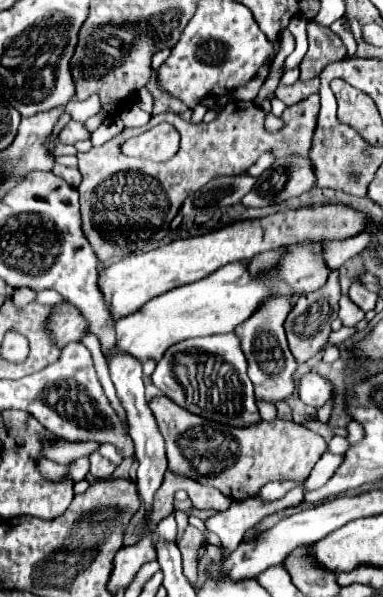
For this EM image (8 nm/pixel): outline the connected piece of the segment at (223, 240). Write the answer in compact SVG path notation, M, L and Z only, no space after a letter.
M325 204L299 210L283 210L255 220L239 220L201 236L169 242L149 252L130 253L121 262L111 264L99 272L99 290L107 302L107 308L111 310L111 314L115 314L117 320L137 312L145 302L165 294L167 290L197 282L223 268L225 264L249 260L259 252L279 246L291 246L301 240L345 240L357 236L365 230L365 218L365 214L351 208Z

